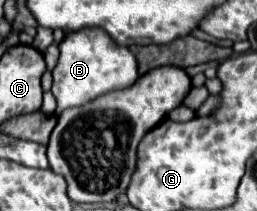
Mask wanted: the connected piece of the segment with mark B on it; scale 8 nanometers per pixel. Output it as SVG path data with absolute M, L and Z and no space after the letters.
M84 28L66 34L66 38L60 44L60 58L52 74L54 74L52 94L58 104L54 114L60 116L60 112L64 112L66 108L84 106L106 92L124 90L130 84L134 84L138 80L138 62L136 56L126 46L114 44L104 30Z

